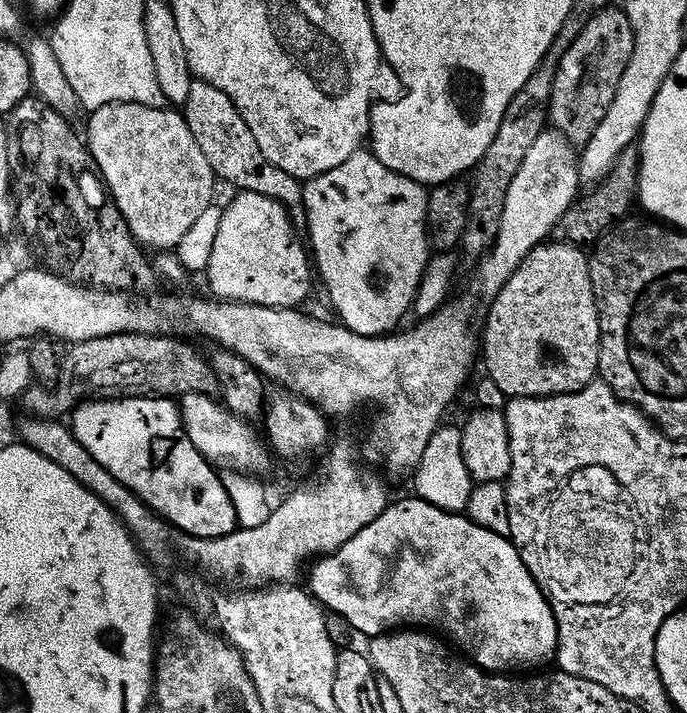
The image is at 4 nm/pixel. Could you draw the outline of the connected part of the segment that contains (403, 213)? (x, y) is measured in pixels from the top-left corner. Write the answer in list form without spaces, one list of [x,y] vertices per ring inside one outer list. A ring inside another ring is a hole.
[[[361,148],[346,158],[340,166],[336,166],[332,170],[324,172],[322,175],[316,175],[315,178],[307,180],[303,183],[303,205],[306,206],[307,220],[307,239],[309,247],[312,251],[312,260],[314,268],[316,268],[324,282],[324,286],[328,292],[330,302],[336,310],[337,319],[350,329],[353,333],[362,334],[363,336],[382,336],[391,333],[397,327],[396,323],[403,318],[404,315],[409,315],[412,307],[412,301],[416,296],[416,291],[419,288],[420,280],[423,278],[424,268],[427,266],[430,259],[430,237],[428,235],[428,194],[429,189],[418,181],[412,181],[408,177],[404,177],[400,173],[396,173],[392,169],[388,169],[376,158],[369,149]],[[376,268],[380,272],[384,272],[384,281],[380,284],[380,289],[376,289],[371,284]]]

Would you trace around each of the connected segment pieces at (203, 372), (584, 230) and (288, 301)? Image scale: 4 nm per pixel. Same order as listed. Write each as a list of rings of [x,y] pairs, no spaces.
[[[119,332],[109,336],[99,336],[89,340],[78,340],[72,348],[63,353],[60,361],[60,373],[55,384],[33,383],[25,389],[22,395],[25,413],[36,418],[64,418],[71,413],[77,404],[89,400],[106,400],[121,396],[158,396],[161,398],[176,398],[186,392],[217,391],[216,376],[212,372],[209,361],[198,356],[194,349],[187,348],[180,341],[165,334],[150,332]]]
[[[635,143],[628,144],[622,150],[619,158],[616,159],[614,174],[595,185],[594,191],[596,193],[589,200],[577,199],[572,207],[566,210],[566,214],[562,214],[562,218],[556,223],[554,229],[555,235],[561,241],[577,246],[588,246],[599,240],[609,228],[613,227],[627,213],[624,211],[637,199],[636,179],[639,169],[639,147]]]
[[[237,191],[235,195],[228,205],[223,205],[218,222],[218,235],[214,238],[214,246],[210,246],[206,277],[208,276],[208,288],[213,293],[209,293],[217,301],[230,300],[237,304],[257,304],[267,308],[300,306],[312,288],[308,281],[310,256],[305,245],[300,245],[301,237],[292,229],[286,210],[278,202],[262,194]]]

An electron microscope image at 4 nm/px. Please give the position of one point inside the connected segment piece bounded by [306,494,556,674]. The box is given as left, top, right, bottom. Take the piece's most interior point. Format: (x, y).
(418, 565)

